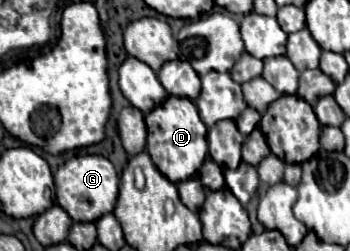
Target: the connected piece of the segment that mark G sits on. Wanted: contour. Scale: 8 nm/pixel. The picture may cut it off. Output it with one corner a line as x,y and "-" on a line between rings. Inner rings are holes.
78,155
66,161
54,173
56,201
70,215
72,221
96,221
106,213
114,211
118,199
118,175
114,165
102,155

